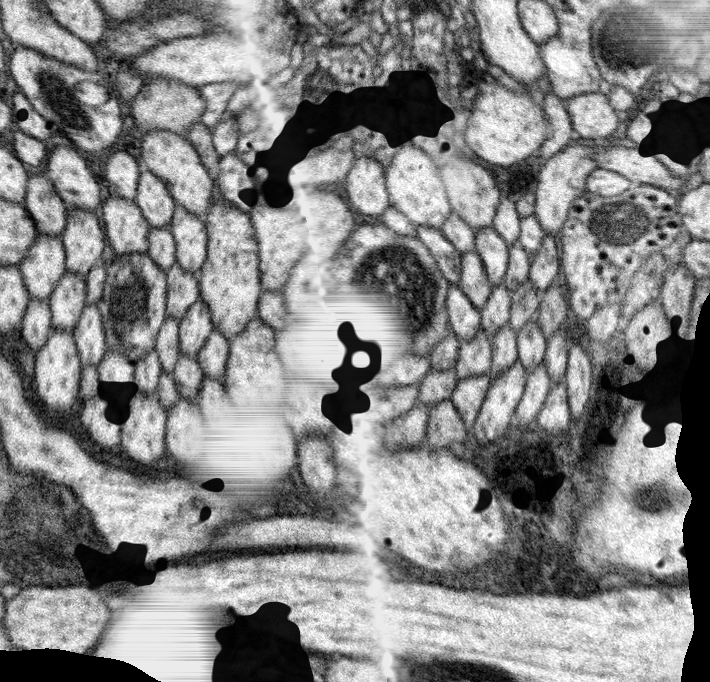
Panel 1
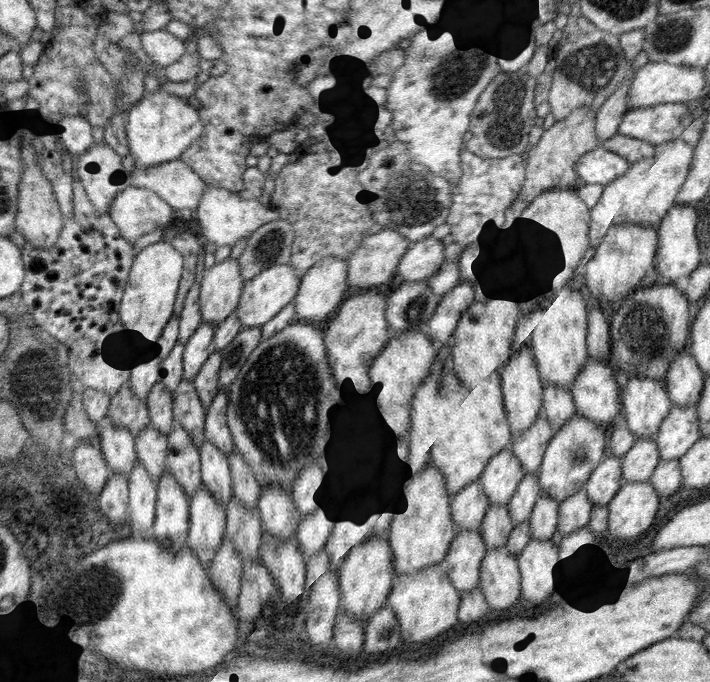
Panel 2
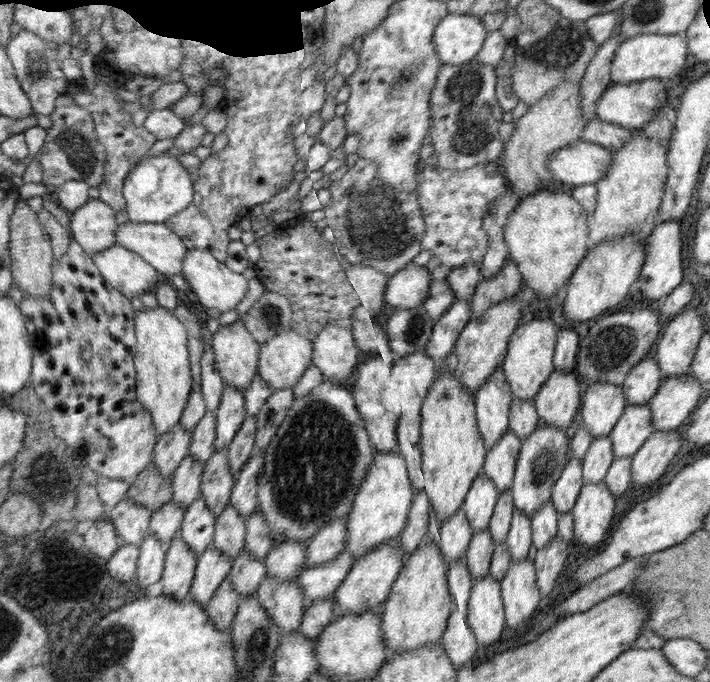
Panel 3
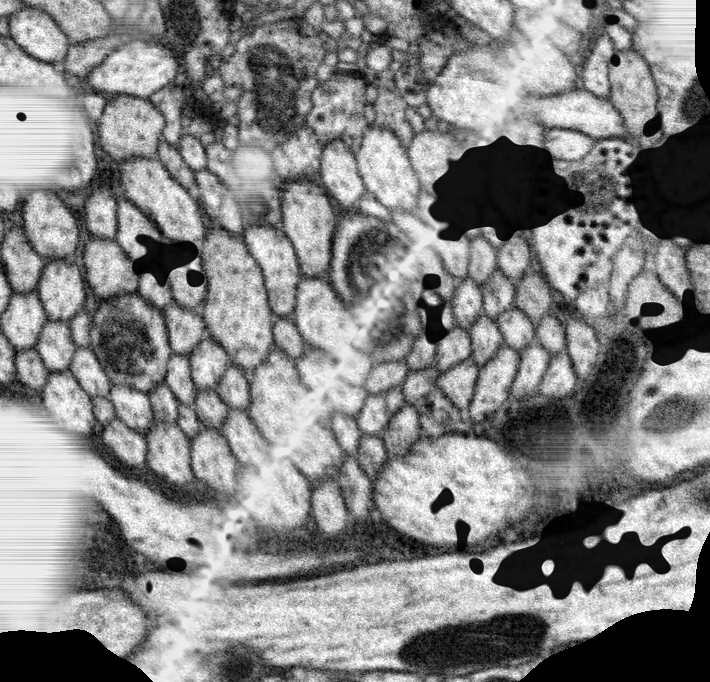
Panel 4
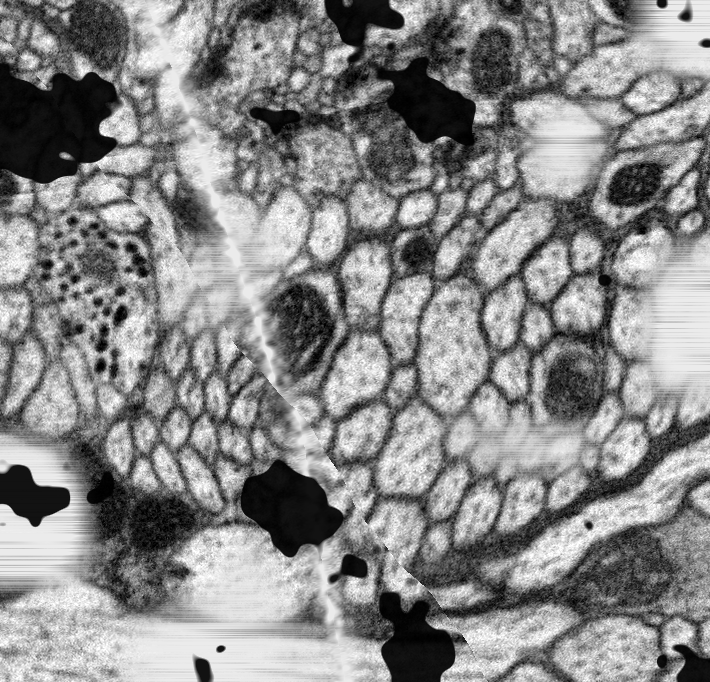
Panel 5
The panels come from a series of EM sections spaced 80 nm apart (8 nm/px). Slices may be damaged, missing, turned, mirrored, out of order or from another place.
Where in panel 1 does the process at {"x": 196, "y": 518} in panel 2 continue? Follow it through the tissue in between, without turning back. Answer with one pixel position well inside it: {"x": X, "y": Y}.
{"x": 467, "y": 397}

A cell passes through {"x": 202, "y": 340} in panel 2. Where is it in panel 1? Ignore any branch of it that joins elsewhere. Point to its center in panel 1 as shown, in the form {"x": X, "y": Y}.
{"x": 493, "y": 249}

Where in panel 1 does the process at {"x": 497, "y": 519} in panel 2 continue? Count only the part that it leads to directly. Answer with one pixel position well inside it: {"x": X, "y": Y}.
{"x": 189, "y": 379}

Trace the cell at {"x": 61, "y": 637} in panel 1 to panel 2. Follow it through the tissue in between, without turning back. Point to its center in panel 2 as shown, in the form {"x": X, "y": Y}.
{"x": 674, "y": 676}

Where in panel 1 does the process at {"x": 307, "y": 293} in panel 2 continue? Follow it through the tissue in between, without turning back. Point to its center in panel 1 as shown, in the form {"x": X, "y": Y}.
{"x": 366, "y": 194}

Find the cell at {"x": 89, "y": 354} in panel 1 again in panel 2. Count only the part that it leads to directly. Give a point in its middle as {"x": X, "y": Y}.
{"x": 603, "y": 482}

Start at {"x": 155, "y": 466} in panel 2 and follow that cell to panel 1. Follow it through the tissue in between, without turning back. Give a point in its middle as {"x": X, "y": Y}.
{"x": 531, "y": 348}

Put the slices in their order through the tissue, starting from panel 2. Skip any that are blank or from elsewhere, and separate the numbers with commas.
2, 3, 5, 4, 1

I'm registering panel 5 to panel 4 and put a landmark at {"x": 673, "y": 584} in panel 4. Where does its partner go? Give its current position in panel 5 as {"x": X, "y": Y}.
{"x": 40, "y": 662}

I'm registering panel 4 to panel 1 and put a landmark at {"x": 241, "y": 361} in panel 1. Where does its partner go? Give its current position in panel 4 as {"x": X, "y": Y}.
{"x": 263, "y": 383}

